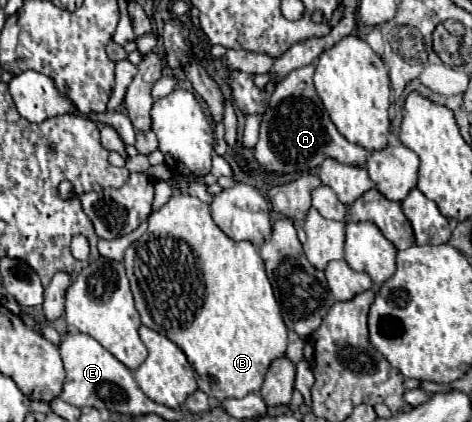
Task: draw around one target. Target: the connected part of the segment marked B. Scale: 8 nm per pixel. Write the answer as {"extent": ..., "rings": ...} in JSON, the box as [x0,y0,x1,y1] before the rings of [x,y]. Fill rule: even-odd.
{"extent":[123,192,287,402],"rings":[[[175,192],[161,210],[149,216],[147,232],[127,248],[123,266],[141,322],[167,336],[185,352],[189,364],[199,374],[197,384],[205,394],[223,402],[261,390],[271,362],[285,356],[287,328],[259,250],[251,242],[235,242],[225,236],[213,222],[209,204],[189,194]]]}

